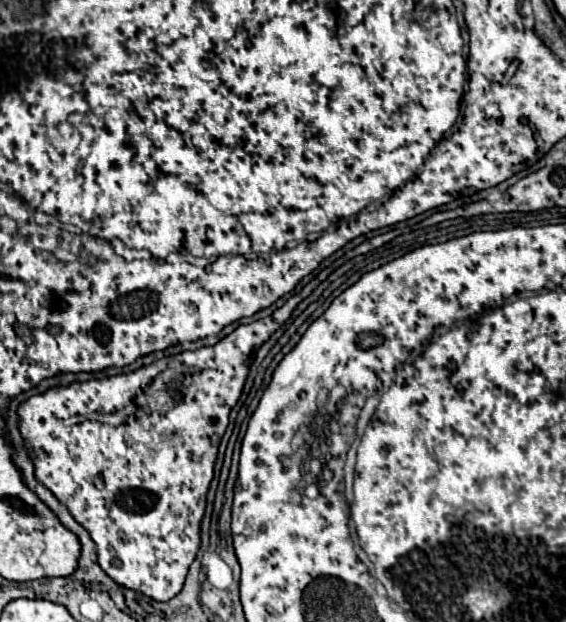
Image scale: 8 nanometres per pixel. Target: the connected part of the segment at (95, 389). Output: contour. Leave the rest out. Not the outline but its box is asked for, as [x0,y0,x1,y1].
[16,240,372,602]

